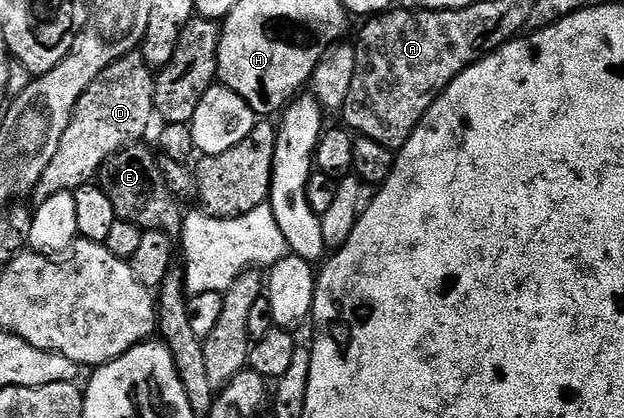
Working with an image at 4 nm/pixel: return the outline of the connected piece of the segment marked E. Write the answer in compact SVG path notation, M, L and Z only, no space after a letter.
M130 143L105 160L99 184L107 199L111 199L111 207L115 207L117 220L135 223L143 231L160 231L177 239L181 236L183 209L167 187L157 159L158 154L152 153L145 143Z

